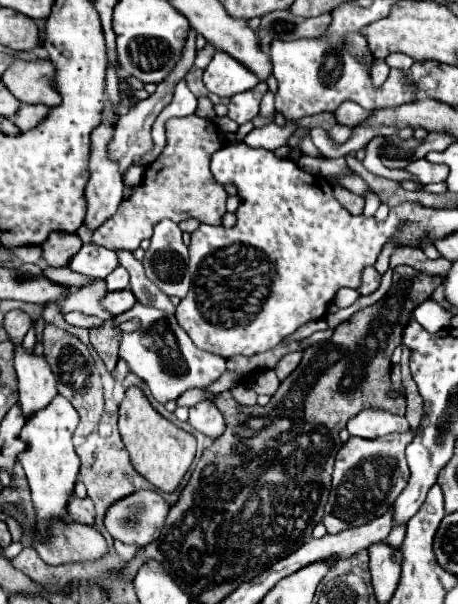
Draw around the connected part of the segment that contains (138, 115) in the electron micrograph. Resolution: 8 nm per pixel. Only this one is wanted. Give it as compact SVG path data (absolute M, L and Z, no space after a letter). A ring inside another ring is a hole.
M190 30L190 32L188 32L188 38L186 38L186 44L184 44L184 48L182 48L182 60L174 66L174 72L170 72L170 76L166 76L166 80L162 80L162 82L158 84L158 88L156 88L156 92L154 92L152 96L148 96L146 100L140 100L132 110L128 110L128 114L120 116L120 120L118 120L116 128L114 128L114 138L112 138L110 144L108 144L108 156L110 156L110 160L118 162L122 176L124 176L126 170L134 164L136 158L142 158L148 150L152 150L154 142L152 142L152 136L150 136L150 128L152 128L154 120L158 118L158 114L170 104L172 94L174 94L174 86L176 86L176 84L186 76L186 72L192 68L194 58L196 58L196 46L194 46L194 42L196 42L196 32Z

